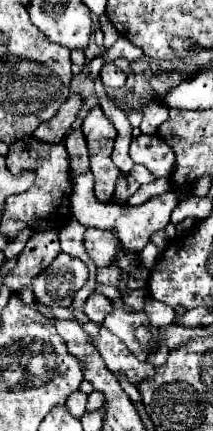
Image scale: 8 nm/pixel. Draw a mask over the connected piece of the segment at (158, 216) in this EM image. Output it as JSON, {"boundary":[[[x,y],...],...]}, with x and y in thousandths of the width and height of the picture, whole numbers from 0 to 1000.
{"boundary":[[[427,399],[343,413],[343,450],[333,450],[343,506],[408,529],[484,529],[484,534],[540,529],[549,534],[549,552],[568,557],[577,575],[624,580],[624,585],[662,585],[681,575],[681,566],[700,561],[709,543],[737,538],[737,534],[765,534],[793,520],[793,501],[803,501],[822,478],[831,478],[831,459],[803,445],[728,455],[728,459],[690,464],[662,478],[568,483],[540,469],[474,473],[474,469],[446,469],[441,408]]]}

